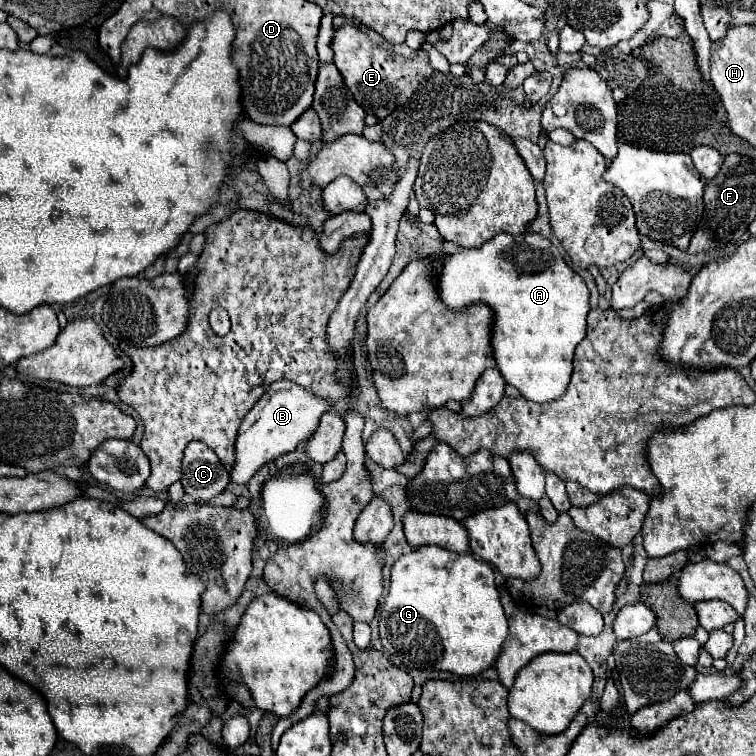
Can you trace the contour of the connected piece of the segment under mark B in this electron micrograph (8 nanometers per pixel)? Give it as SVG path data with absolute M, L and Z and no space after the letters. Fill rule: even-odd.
M295 382L271 384L265 396L253 406L253 410L247 412L247 416L239 426L235 440L235 462L231 470L231 482L247 484L261 466L265 466L267 462L275 460L281 454L293 452L299 442L305 442L309 438L309 434L315 430L315 424L319 422L319 416L327 410L329 402L321 402Z

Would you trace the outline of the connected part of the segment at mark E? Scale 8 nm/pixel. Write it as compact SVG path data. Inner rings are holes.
M345 24L335 30L335 36L331 40L331 50L335 54L333 64L339 68L345 86L355 96L355 102L367 114L375 114L379 120L391 114L399 104L409 102L417 86L433 74L433 68L429 66L429 58L423 50L419 50L415 58L397 56L381 46L371 44L367 34L351 24Z

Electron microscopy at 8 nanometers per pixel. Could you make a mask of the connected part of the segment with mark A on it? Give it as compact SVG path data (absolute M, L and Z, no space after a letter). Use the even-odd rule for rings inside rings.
M529 232L521 236L499 234L485 242L481 248L465 248L459 252L443 252L441 266L435 276L439 300L461 312L471 304L485 304L493 310L493 328L491 328L491 350L497 362L497 368L507 384L515 386L521 396L533 402L551 402L559 398L571 376L571 360L579 342L585 338L585 318L589 312L589 290L585 280L573 272L557 246L549 238Z

